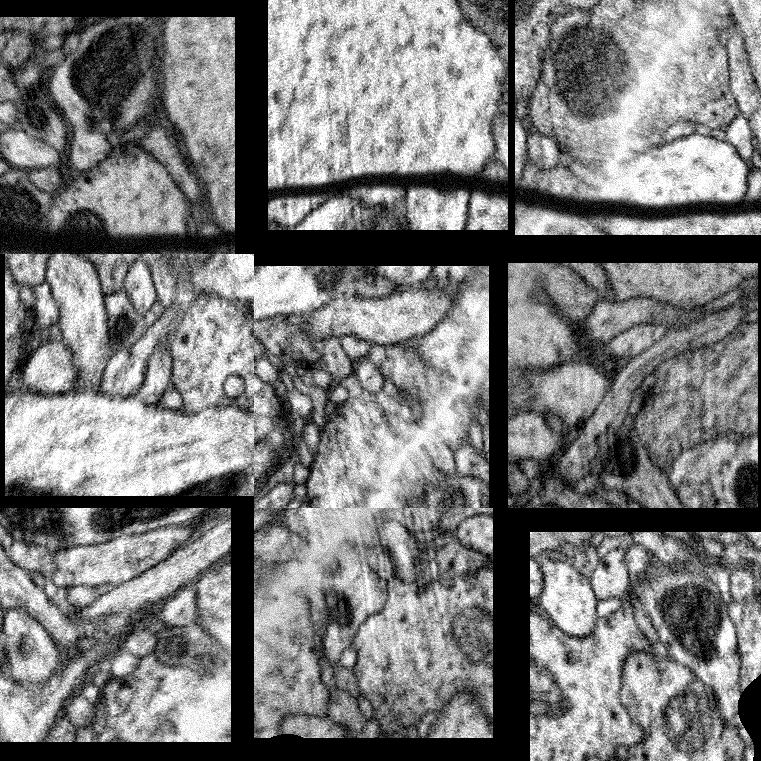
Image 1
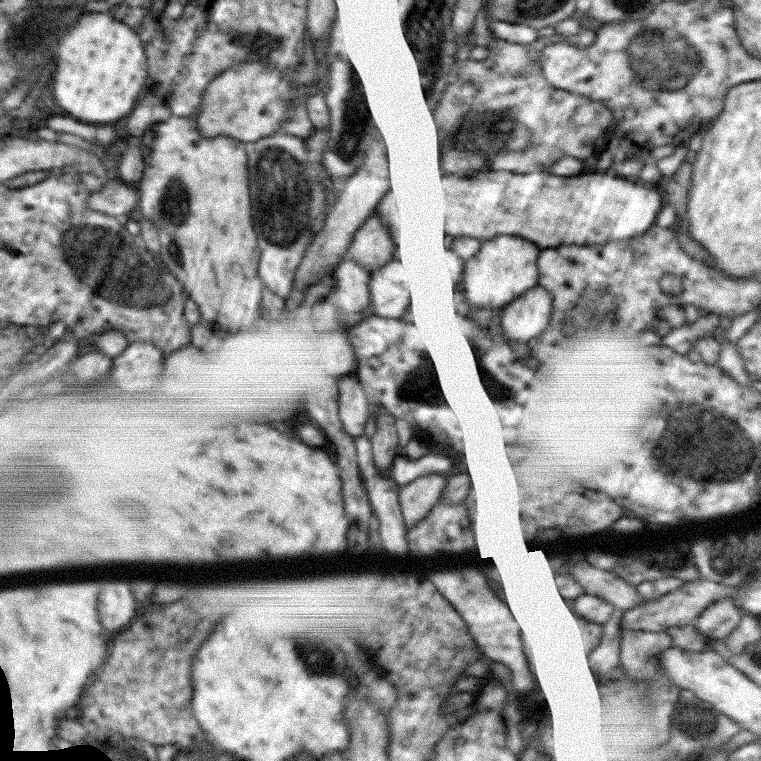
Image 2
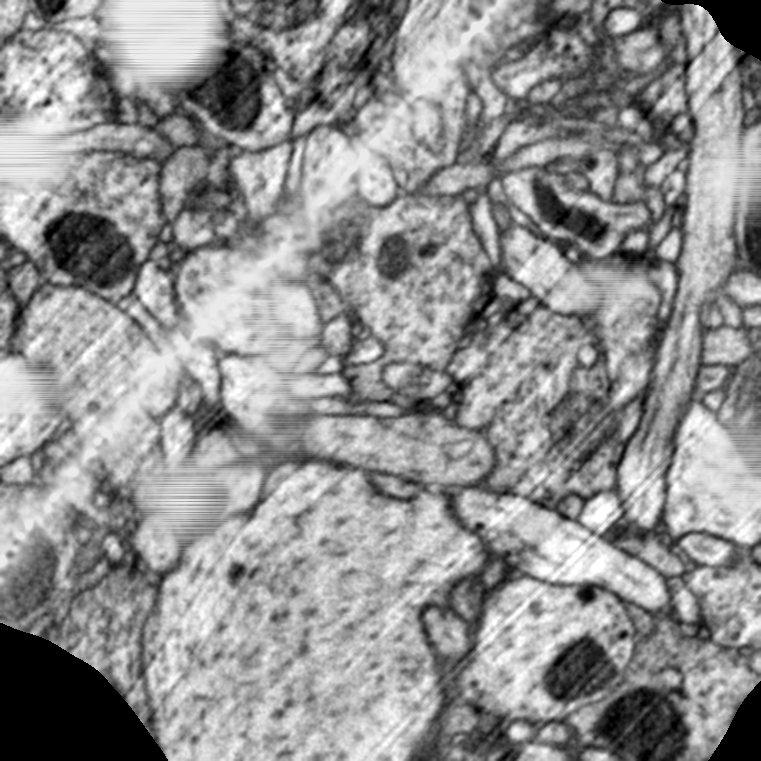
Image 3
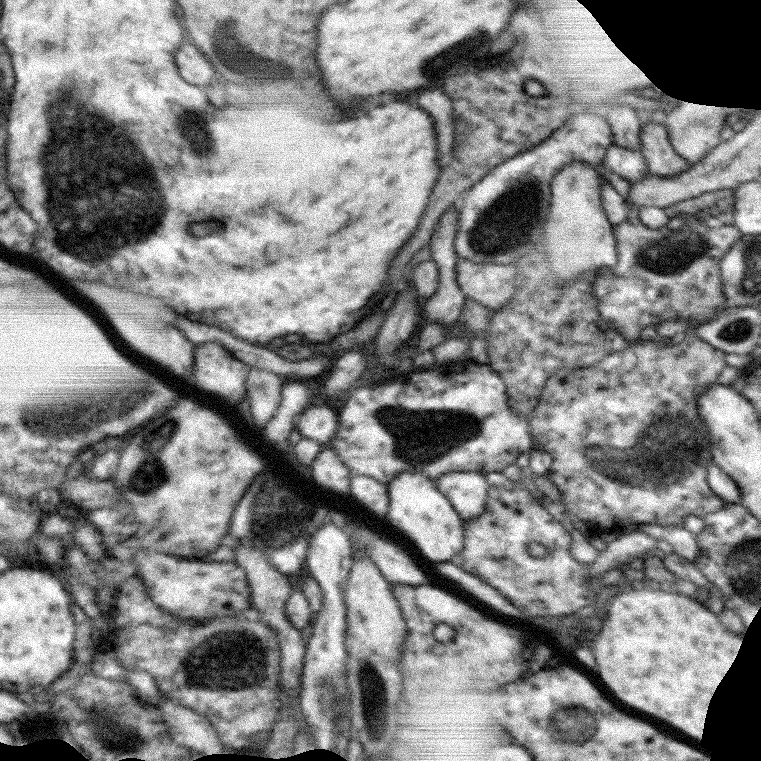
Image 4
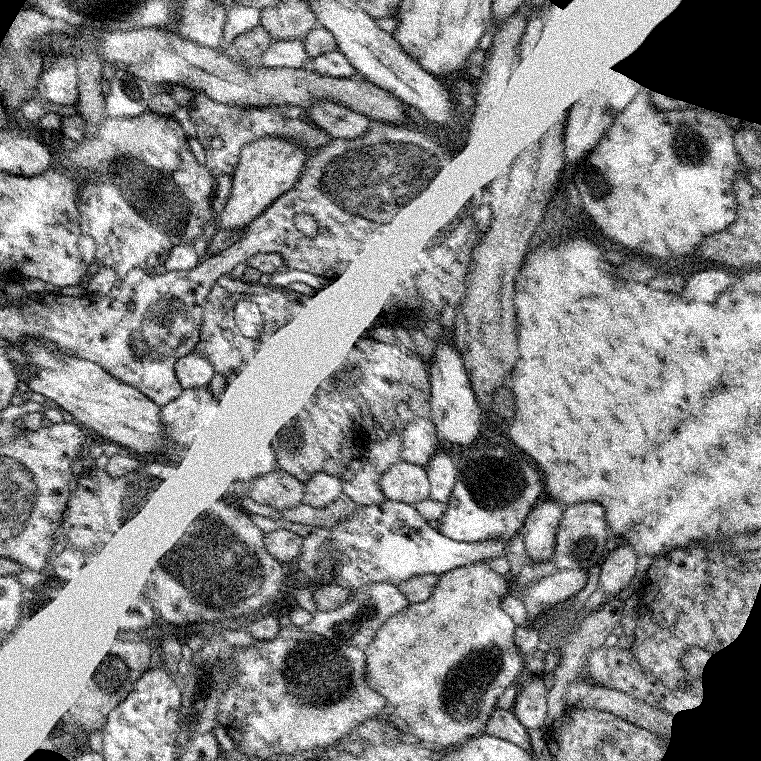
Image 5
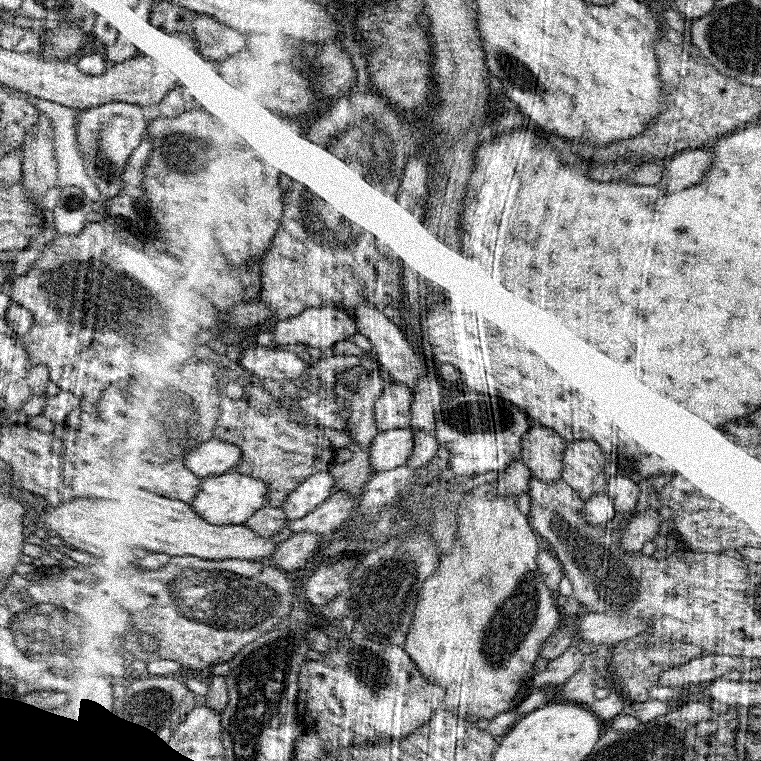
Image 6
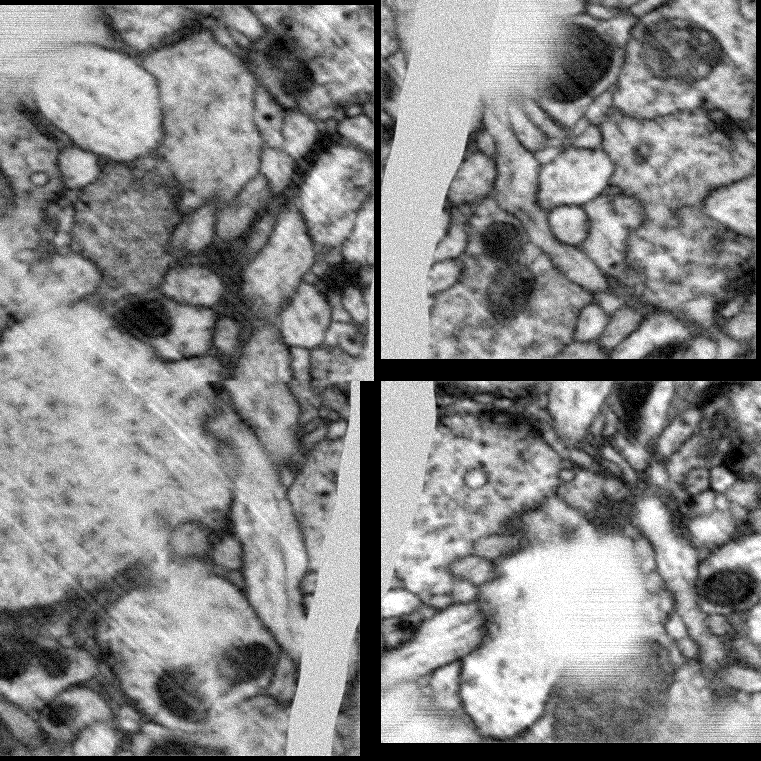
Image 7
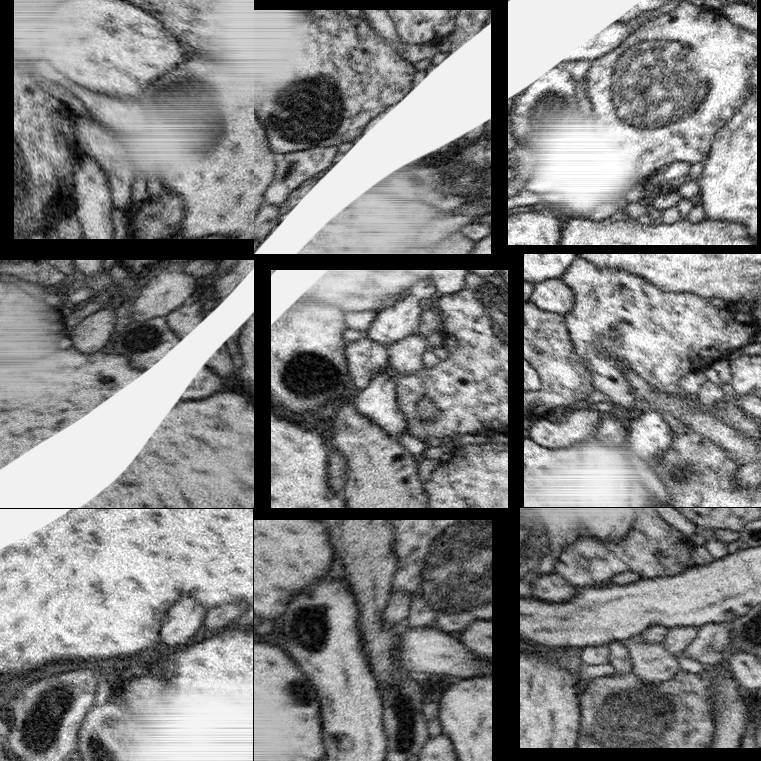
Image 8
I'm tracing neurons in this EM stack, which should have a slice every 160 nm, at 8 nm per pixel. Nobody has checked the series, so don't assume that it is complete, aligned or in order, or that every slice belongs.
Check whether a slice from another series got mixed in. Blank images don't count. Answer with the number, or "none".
none

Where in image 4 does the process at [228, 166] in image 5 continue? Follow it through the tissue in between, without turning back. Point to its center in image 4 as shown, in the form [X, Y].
[671, 273]

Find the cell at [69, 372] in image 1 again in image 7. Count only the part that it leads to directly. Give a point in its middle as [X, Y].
[444, 684]

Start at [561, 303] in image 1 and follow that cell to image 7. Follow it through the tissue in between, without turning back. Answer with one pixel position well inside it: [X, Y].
[232, 222]

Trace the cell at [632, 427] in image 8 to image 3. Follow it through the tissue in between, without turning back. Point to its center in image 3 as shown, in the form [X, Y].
[561, 209]

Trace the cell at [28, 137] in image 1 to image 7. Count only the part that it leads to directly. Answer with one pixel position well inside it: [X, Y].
[94, 750]

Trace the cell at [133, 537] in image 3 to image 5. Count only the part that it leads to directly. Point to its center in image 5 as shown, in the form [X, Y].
[618, 565]

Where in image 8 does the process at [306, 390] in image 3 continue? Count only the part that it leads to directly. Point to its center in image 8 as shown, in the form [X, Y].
[379, 401]

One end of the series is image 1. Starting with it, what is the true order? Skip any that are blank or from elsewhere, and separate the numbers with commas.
1, 7, 3, 8, 5, 6, 2, 4

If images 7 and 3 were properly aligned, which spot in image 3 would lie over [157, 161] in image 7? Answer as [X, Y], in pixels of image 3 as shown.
[97, 403]

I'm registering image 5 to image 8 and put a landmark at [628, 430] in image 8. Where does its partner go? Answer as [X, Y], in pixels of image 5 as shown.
[190, 254]

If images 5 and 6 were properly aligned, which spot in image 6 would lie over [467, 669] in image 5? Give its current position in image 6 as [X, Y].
[496, 641]

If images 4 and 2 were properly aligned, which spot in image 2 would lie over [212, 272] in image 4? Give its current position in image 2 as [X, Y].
[179, 481]

